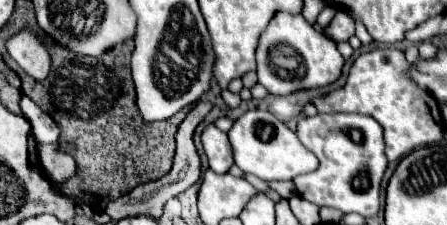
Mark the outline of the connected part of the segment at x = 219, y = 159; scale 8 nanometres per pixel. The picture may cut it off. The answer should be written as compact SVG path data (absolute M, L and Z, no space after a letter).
M211 124L203 132L203 146L205 146L205 154L211 170L215 174L227 174L229 168L235 164L227 134L221 132L215 124Z

